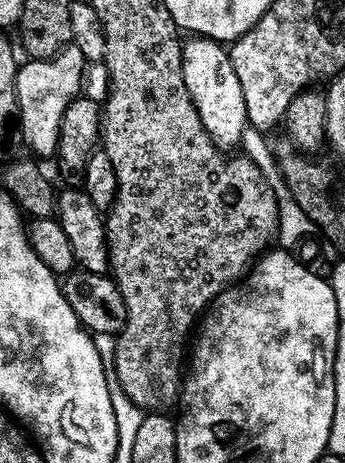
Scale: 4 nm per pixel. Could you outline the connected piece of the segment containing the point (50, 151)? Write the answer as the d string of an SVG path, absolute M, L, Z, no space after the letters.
M67 44L55 52L49 60L25 59L16 70L16 106L18 124L24 140L37 152L35 155L55 157L62 114L66 106L81 95L86 61L76 44Z

